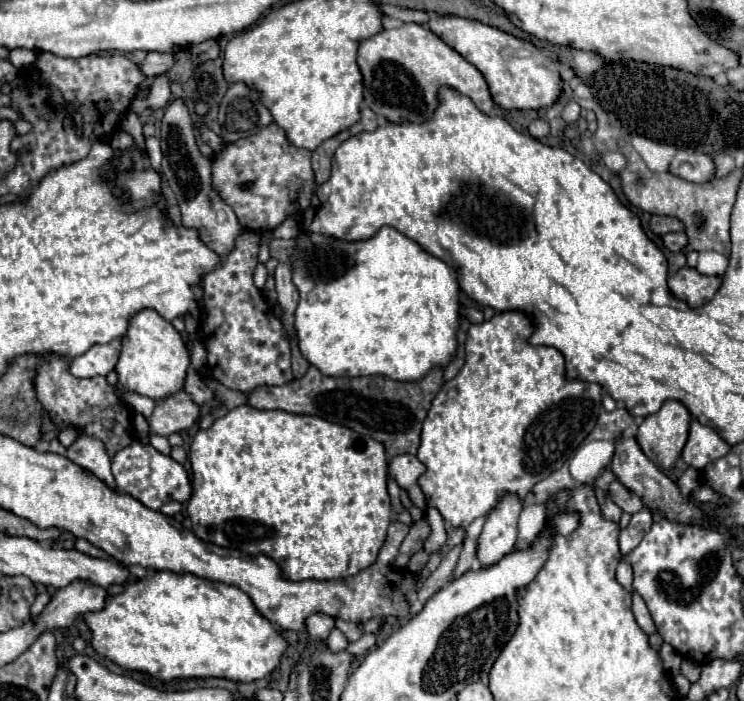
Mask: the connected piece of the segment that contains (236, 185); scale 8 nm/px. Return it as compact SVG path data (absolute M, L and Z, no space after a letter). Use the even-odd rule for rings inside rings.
M271 123L257 135L239 139L211 157L213 191L229 203L241 223L249 231L273 231L287 217L305 211L313 197L315 175L311 169L311 153L287 141L281 127Z

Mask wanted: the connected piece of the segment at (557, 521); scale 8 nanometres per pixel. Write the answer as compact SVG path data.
M563 513L559 517L553 517L553 531L561 535L571 535L577 529L579 515L577 513Z

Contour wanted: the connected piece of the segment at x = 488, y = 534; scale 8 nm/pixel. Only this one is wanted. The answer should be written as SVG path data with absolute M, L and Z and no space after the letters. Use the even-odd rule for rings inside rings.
M503 495L497 507L487 515L483 531L477 539L477 557L481 567L491 567L513 551L521 507L519 497Z

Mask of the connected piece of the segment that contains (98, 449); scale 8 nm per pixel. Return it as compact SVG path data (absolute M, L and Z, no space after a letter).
M79 435L65 453L67 459L81 465L83 469L91 471L95 477L105 481L113 487L113 473L111 473L111 457L105 451L105 445L91 435Z

